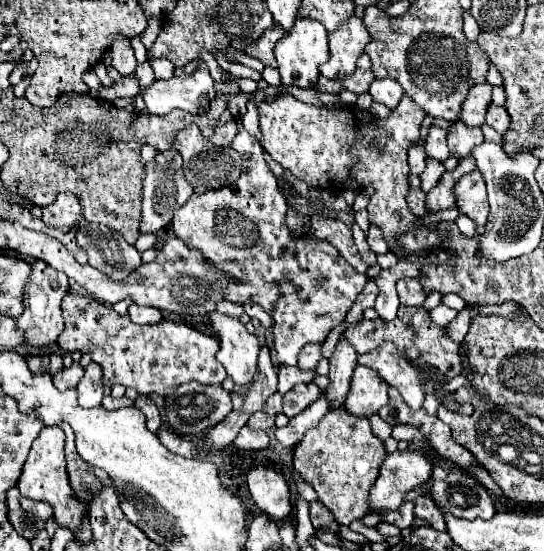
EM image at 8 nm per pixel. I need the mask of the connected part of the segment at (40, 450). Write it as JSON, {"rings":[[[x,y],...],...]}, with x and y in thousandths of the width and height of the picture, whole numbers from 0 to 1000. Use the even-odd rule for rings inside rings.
{"rings":[[[107,773],[77,777],[77,784],[63,799],[51,835],[44,842],[44,857],[33,871],[33,889],[40,900],[48,900],[55,907],[88,911],[99,922],[99,944],[114,958],[129,962],[132,969],[147,958],[151,940],[158,933],[158,915],[147,911],[129,886],[129,871],[125,871],[125,857],[121,857],[121,831],[118,831],[118,784],[114,784],[114,777],[107,777]]]}

